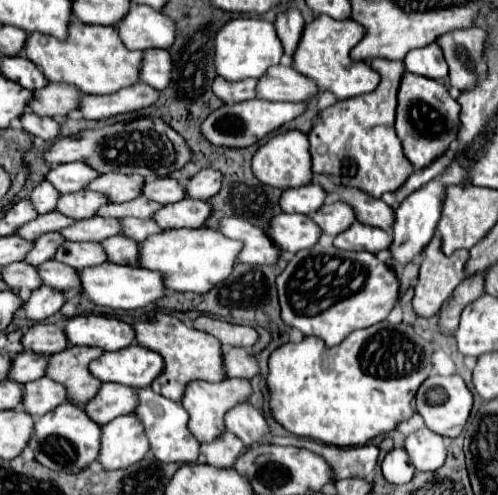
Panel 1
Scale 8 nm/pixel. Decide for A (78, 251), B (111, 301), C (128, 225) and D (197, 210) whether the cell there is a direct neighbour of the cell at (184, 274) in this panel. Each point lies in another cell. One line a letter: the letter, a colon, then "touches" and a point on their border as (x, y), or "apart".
A: apart
B: touches (156, 271)
C: touches (150, 235)
D: touches (182, 227)

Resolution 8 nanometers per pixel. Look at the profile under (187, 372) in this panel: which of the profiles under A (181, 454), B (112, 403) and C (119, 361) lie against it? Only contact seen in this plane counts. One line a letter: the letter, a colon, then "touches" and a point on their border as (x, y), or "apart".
A: touches (163, 395)
B: apart
C: touches (156, 353)

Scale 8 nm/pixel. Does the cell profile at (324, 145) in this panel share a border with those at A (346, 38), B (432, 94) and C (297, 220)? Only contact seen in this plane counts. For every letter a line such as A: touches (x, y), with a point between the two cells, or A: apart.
A: touches (369, 91)
B: touches (394, 122)
C: apart

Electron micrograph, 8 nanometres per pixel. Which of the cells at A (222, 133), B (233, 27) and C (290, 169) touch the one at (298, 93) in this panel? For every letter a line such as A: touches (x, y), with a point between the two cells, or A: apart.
A: touches (279, 100)
B: touches (270, 68)
C: apart

